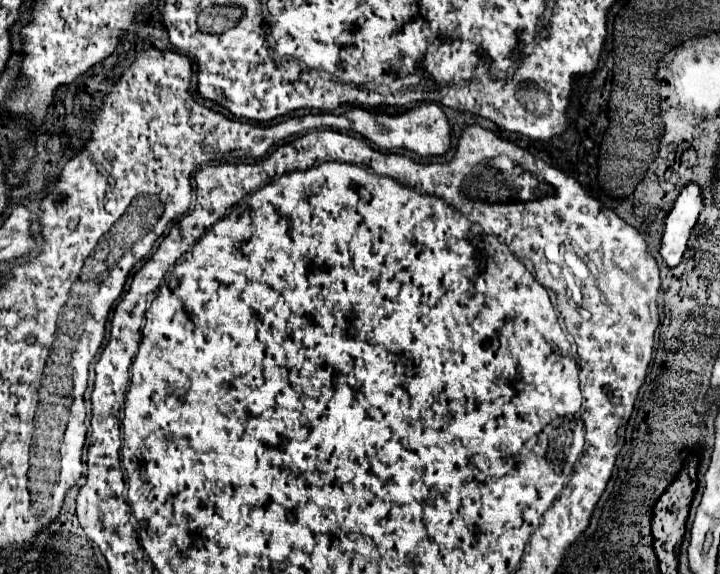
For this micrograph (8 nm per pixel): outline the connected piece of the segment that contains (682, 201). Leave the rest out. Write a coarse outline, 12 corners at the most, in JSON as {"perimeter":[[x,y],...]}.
{"perimeter":[[686,184],[666,218],[660,254],[682,262],[704,210],[702,188]]}

